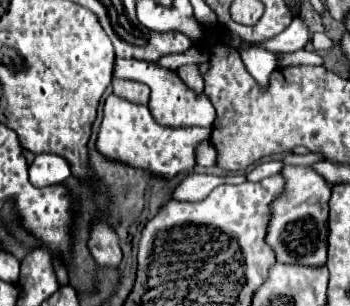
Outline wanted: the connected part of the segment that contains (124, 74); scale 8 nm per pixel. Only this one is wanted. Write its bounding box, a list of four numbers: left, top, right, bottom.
[113,60,215,128]

